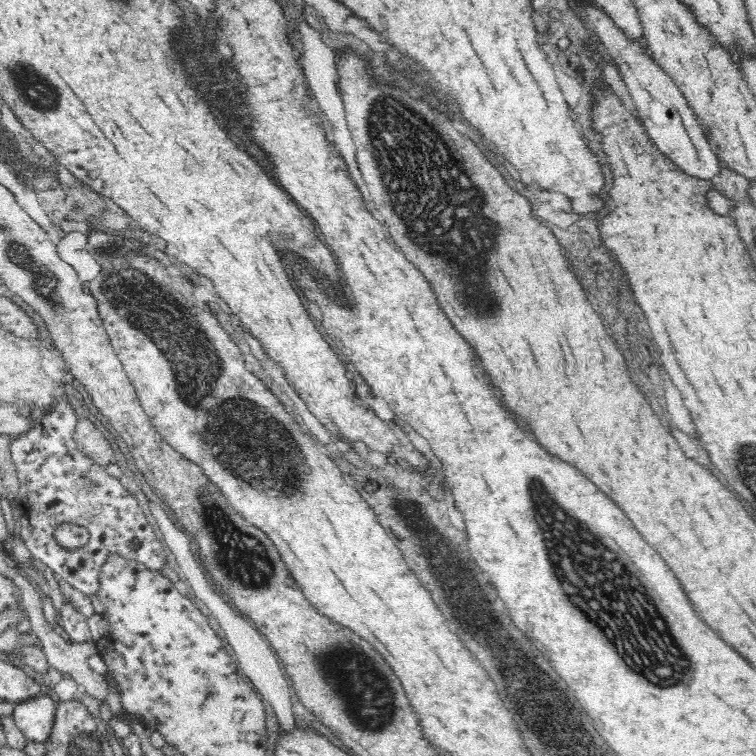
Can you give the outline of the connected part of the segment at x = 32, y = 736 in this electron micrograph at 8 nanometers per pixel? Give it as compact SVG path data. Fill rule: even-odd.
M46 694L12 703L12 718L27 740L44 743L50 738L55 721L55 704Z

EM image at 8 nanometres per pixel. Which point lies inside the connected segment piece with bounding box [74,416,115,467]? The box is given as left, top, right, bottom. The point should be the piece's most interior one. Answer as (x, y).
(89, 439)

